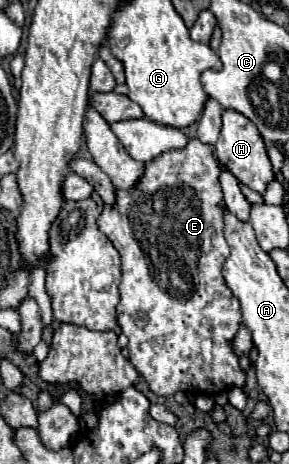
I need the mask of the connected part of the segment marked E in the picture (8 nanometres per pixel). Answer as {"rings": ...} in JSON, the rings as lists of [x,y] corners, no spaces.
{"rings":[[[192,138],[182,150],[170,150],[144,166],[140,180],[128,190],[116,190],[116,204],[104,206],[98,228],[114,244],[122,258],[118,324],[128,336],[130,362],[160,396],[178,390],[216,396],[234,386],[246,384],[246,372],[234,354],[234,336],[242,326],[240,304],[222,278],[222,264],[230,250],[224,240],[224,204],[218,188],[218,162],[214,148]]]}

